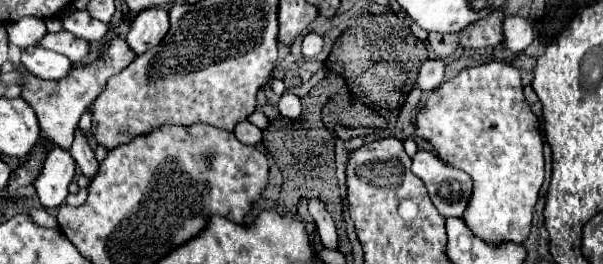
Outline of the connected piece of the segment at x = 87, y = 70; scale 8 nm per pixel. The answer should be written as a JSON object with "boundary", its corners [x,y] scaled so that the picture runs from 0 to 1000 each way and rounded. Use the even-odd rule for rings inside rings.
{"boundary":[[[191,144],[184,159],[181,189],[167,220],[154,227],[151,242],[124,250],[101,303],[88,303],[88,311],[58,303],[58,288],[41,273],[38,303],[35,303],[35,364],[61,432],[61,455],[65,455],[65,477],[68,477],[68,530],[78,530],[81,561],[111,561],[114,568],[134,432],[171,348],[181,288],[197,280],[204,258],[211,258],[221,235],[221,220],[224,220],[224,205],[211,174],[211,159],[204,144]]]}

